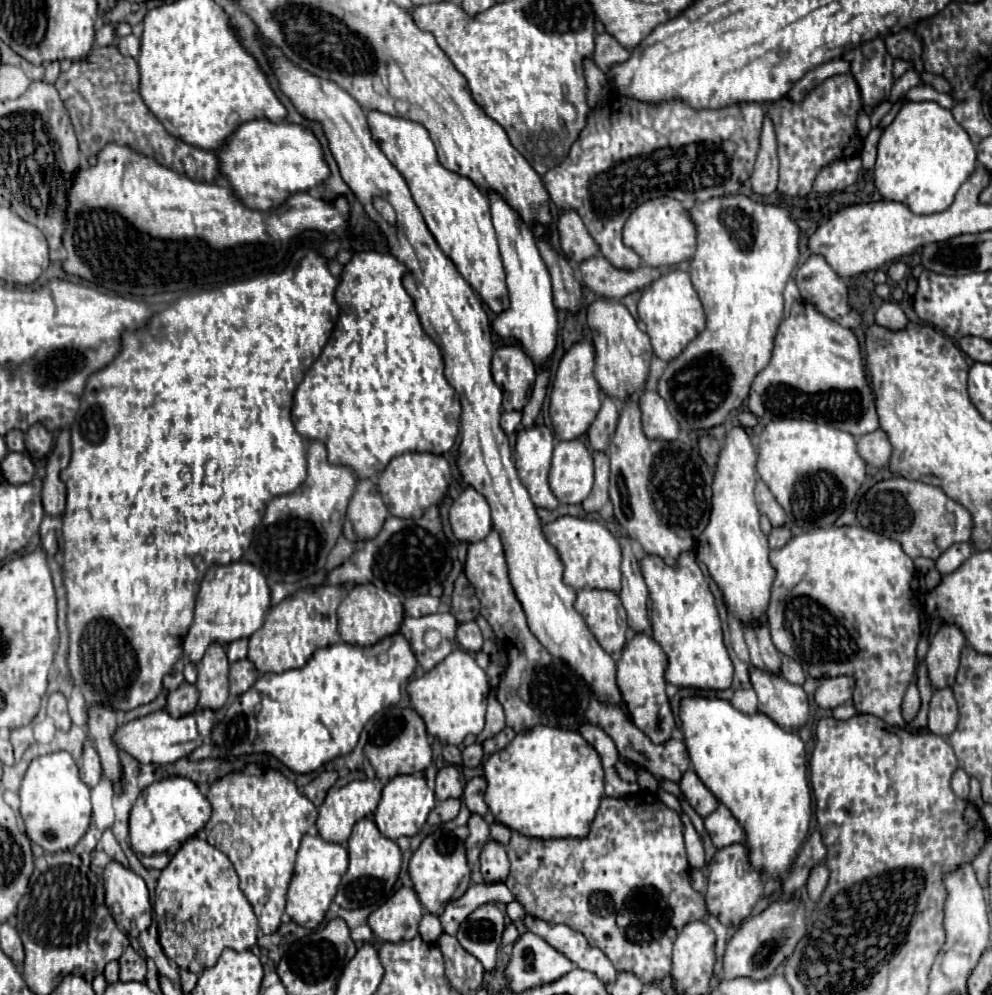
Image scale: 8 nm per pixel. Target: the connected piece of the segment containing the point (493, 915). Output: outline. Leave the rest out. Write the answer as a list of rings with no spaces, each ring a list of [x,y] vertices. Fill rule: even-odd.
[[[484,903],[476,911],[472,911],[468,919],[460,925],[456,939],[484,965],[486,971],[492,971],[496,965],[502,933],[504,915],[494,903]]]

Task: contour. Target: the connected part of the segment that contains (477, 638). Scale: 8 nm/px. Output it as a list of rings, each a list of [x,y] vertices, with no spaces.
[[[468,621],[468,623],[462,623],[458,625],[458,643],[462,649],[466,651],[480,651],[482,649],[482,633],[480,633],[480,627],[476,625],[476,621]]]

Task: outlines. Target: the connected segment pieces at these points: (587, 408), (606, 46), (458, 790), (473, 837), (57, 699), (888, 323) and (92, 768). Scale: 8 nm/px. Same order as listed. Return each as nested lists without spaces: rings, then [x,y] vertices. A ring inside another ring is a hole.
[[[592,341],[574,343],[560,359],[550,391],[550,419],[558,439],[576,439],[588,431],[602,403],[600,387],[594,379],[594,345]]]
[[[600,33],[594,37],[594,63],[606,73],[610,65],[620,63],[630,57],[630,51],[624,49],[612,35]]]
[[[448,765],[442,767],[436,775],[436,797],[438,801],[446,801],[452,797],[462,797],[462,783],[460,783],[460,773],[456,767]]]
[[[472,815],[468,819],[468,829],[470,829],[470,835],[466,839],[466,853],[468,853],[468,863],[472,865],[490,837],[490,823],[480,815]]]
[[[52,693],[48,697],[48,707],[46,713],[54,719],[56,727],[62,731],[70,729],[70,715],[68,715],[68,701],[62,693]]]
[[[882,303],[876,311],[876,323],[888,329],[902,329],[908,323],[908,319],[904,311],[898,307],[898,303]]]
[[[86,741],[82,763],[80,763],[80,779],[92,789],[92,787],[98,785],[100,775],[102,775],[102,771],[100,771],[100,757],[98,757],[96,749],[92,747],[92,743]]]

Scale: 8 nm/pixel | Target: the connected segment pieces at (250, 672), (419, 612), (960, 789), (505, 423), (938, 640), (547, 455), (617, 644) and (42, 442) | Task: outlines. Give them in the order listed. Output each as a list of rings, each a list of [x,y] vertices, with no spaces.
[[[248,659],[234,661],[230,665],[230,695],[238,697],[238,695],[246,693],[256,679],[258,679],[258,671],[252,661],[248,661]]]
[[[418,595],[418,597],[410,597],[404,603],[406,615],[410,617],[424,617],[424,615],[432,615],[436,613],[440,607],[440,599],[432,597],[432,595]]]
[[[958,769],[954,775],[952,775],[952,791],[958,799],[962,801],[968,801],[968,795],[970,795],[970,777],[966,775],[964,769]]]
[[[504,411],[500,425],[510,435],[510,433],[520,429],[520,421],[522,421],[522,413],[518,413],[518,411]]]
[[[942,625],[938,633],[930,641],[930,649],[926,655],[926,669],[930,677],[930,685],[936,687],[952,687],[960,663],[960,653],[966,645],[962,631],[956,625]]]
[[[548,427],[522,429],[514,447],[514,463],[522,485],[528,489],[532,501],[540,509],[554,511],[558,499],[548,485],[548,471],[552,465],[554,437]]]
[[[580,589],[574,607],[606,653],[618,653],[624,649],[628,631],[626,611],[614,591]]]
[[[38,423],[26,433],[26,451],[32,459],[44,459],[52,449],[52,435]]]

